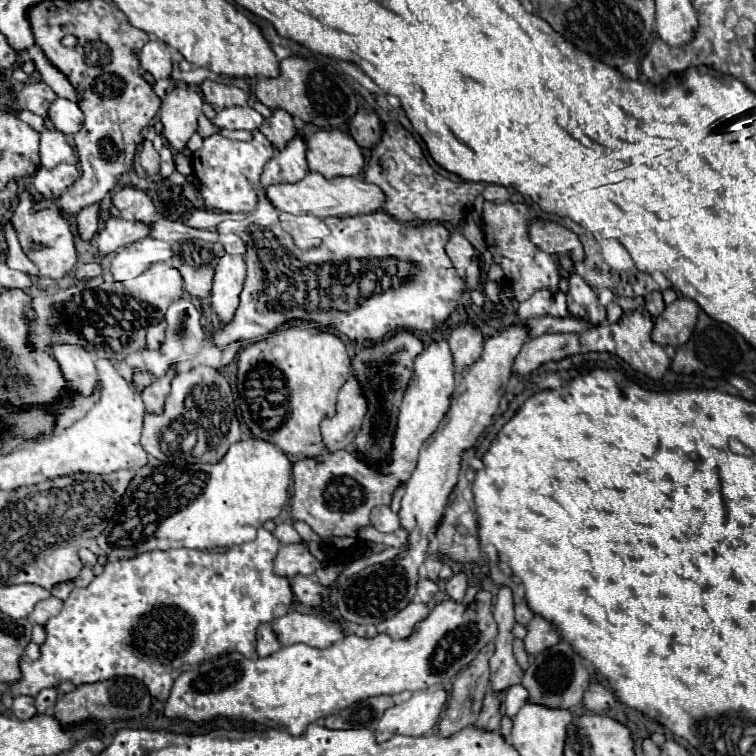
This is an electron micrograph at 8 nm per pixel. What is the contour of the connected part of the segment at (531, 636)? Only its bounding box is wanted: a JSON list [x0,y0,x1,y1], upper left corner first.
[524,615,560,655]

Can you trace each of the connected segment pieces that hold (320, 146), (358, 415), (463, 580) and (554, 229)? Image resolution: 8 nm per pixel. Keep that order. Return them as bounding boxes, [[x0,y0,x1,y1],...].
[[306,129,364,179],[320,377,366,453],[444,573,468,603],[528,219,584,263]]

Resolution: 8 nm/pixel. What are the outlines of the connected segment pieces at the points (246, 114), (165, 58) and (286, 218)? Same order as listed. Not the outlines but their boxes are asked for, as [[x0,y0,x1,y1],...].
[[210,107,264,129],[140,41,172,79],[280,213,330,249]]

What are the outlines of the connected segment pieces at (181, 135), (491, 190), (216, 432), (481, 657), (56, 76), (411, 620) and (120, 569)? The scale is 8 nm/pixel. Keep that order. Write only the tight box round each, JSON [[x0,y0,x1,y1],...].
[[160,87,204,176],[482,185,510,201],[142,365,240,463],[438,643,494,737],[28,45,80,103],[378,603,430,639],[10,529,292,701]]

